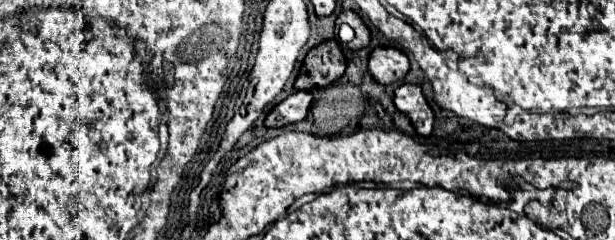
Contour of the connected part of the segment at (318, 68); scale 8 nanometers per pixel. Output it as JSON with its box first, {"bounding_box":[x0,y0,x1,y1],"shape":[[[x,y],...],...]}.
{"bounding_box":[295,39,347,91],"shape":[[[329,39],[307,53],[295,81],[295,89],[311,91],[317,87],[327,87],[345,73],[345,67],[347,65],[339,43],[335,39]]]}

